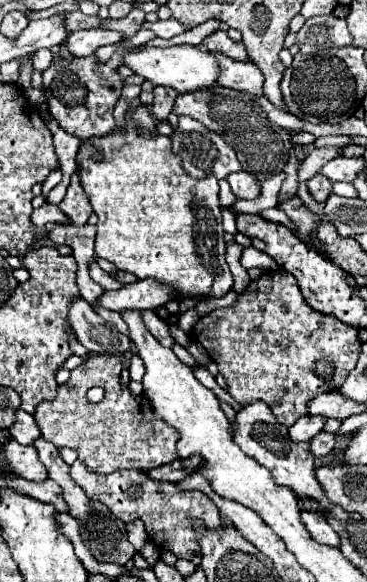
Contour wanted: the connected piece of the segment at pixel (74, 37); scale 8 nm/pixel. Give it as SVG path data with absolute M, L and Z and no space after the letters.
M80 30L80 32L72 32L62 42L62 46L72 56L84 58L84 56L92 56L98 46L118 44L118 42L120 42L120 34L116 34L114 30Z

